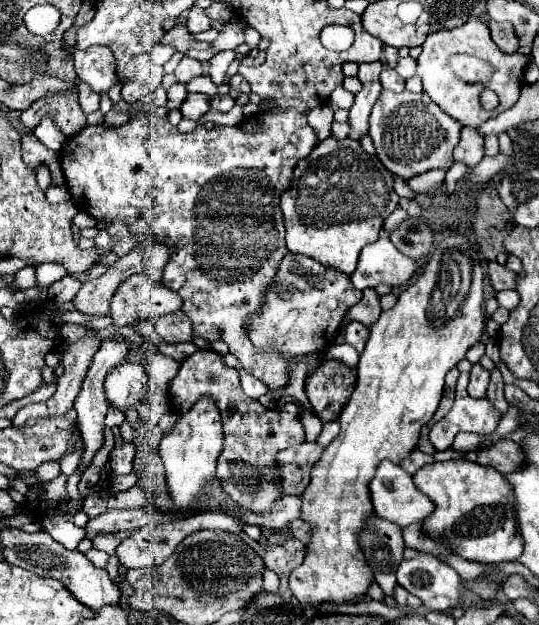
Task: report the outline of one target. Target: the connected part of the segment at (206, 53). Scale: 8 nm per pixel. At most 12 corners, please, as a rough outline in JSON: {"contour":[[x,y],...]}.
{"contour":[[227,22],[209,50],[190,49],[185,56],[211,60],[217,52],[243,44],[243,28]]}

